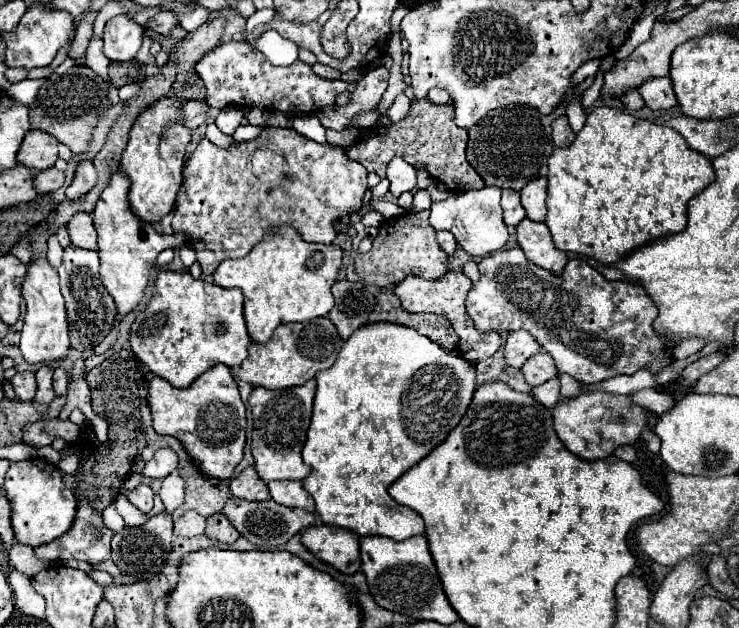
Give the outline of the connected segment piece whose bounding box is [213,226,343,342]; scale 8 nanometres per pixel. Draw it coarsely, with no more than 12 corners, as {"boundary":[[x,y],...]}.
{"boundary":[[281,226],[213,280],[253,342],[327,316],[341,248]]}

